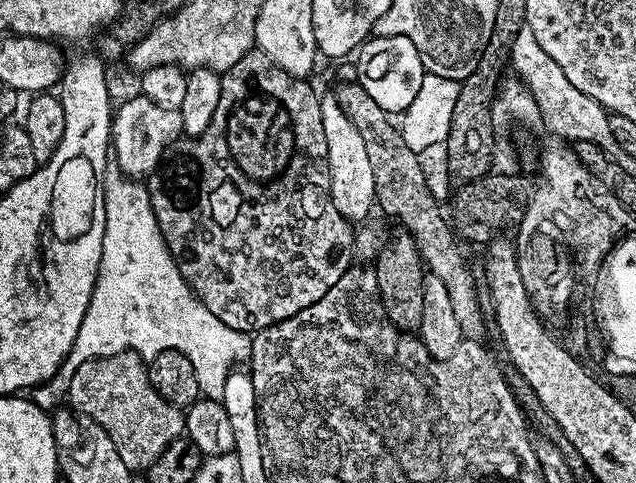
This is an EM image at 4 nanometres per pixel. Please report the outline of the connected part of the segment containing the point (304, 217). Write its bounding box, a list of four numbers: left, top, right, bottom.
[147,49,355,333]

